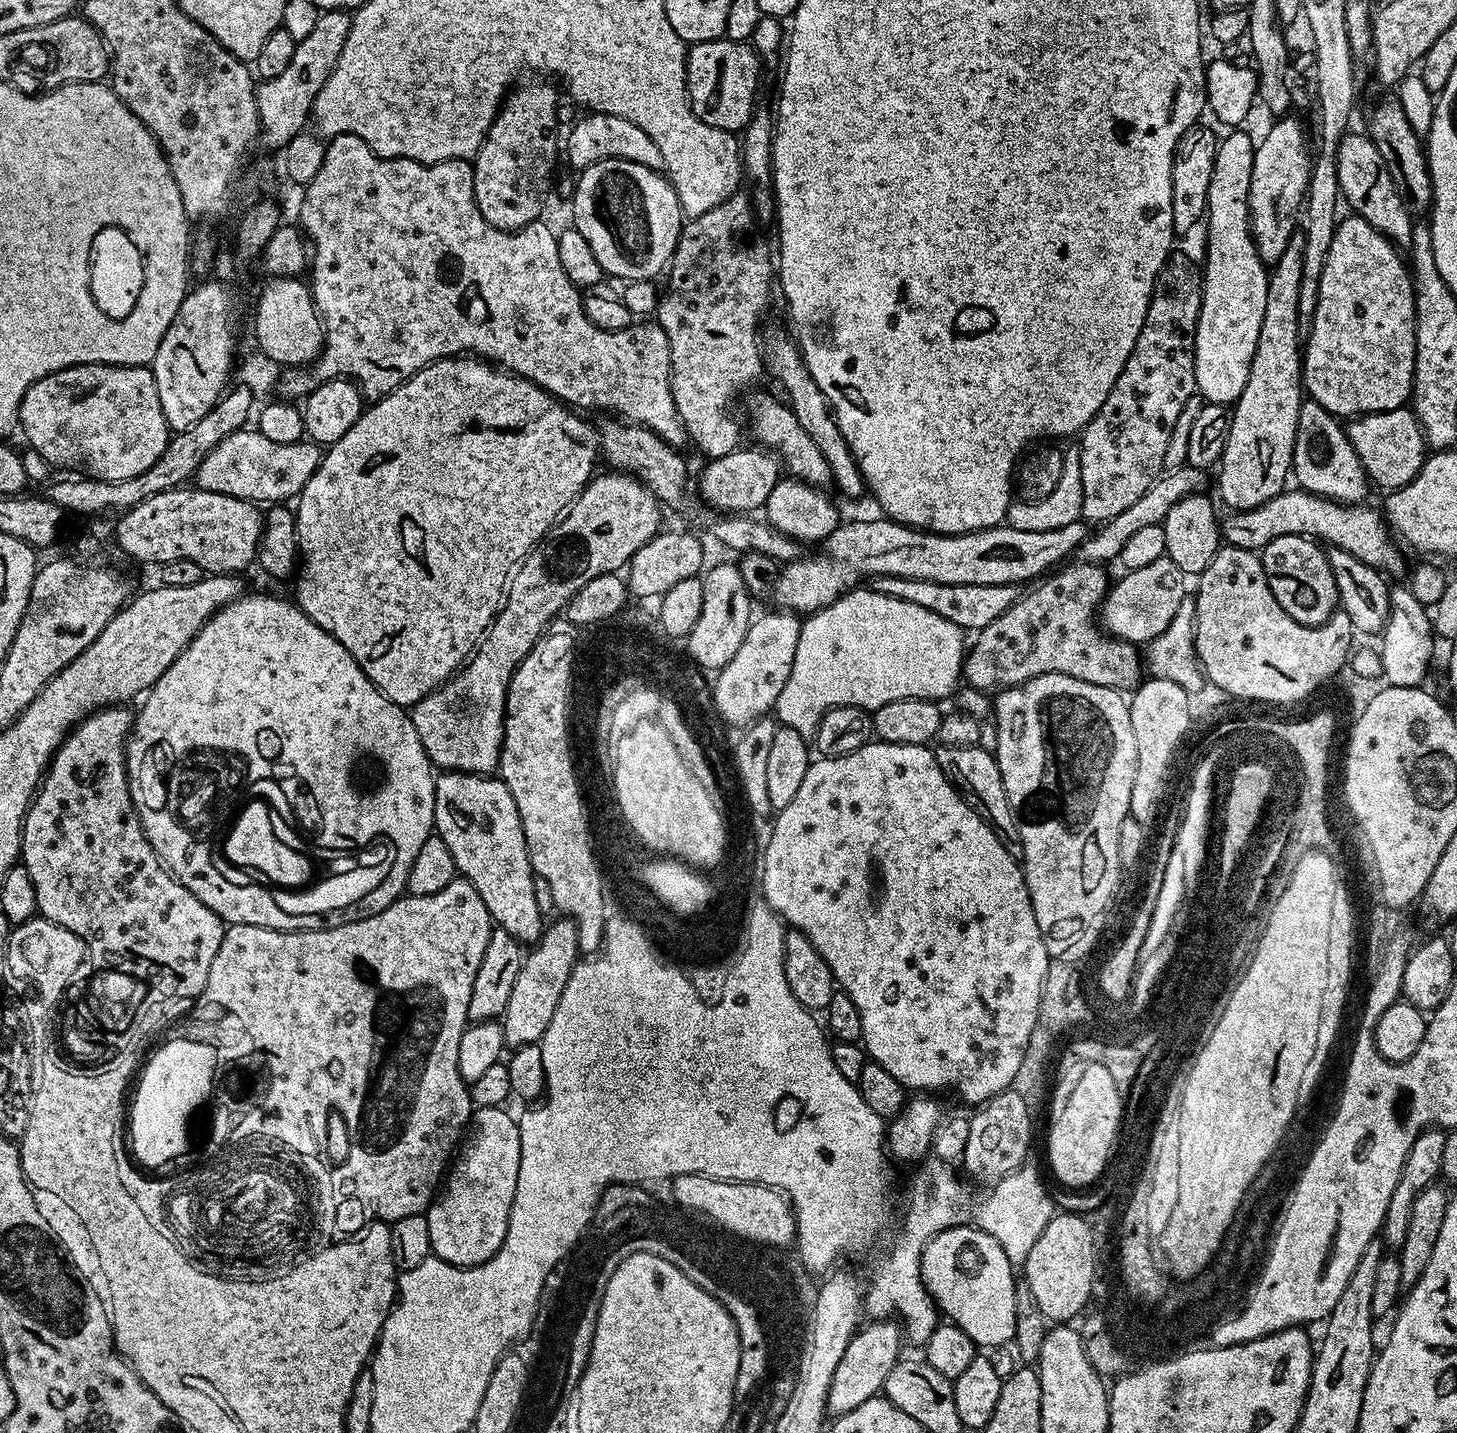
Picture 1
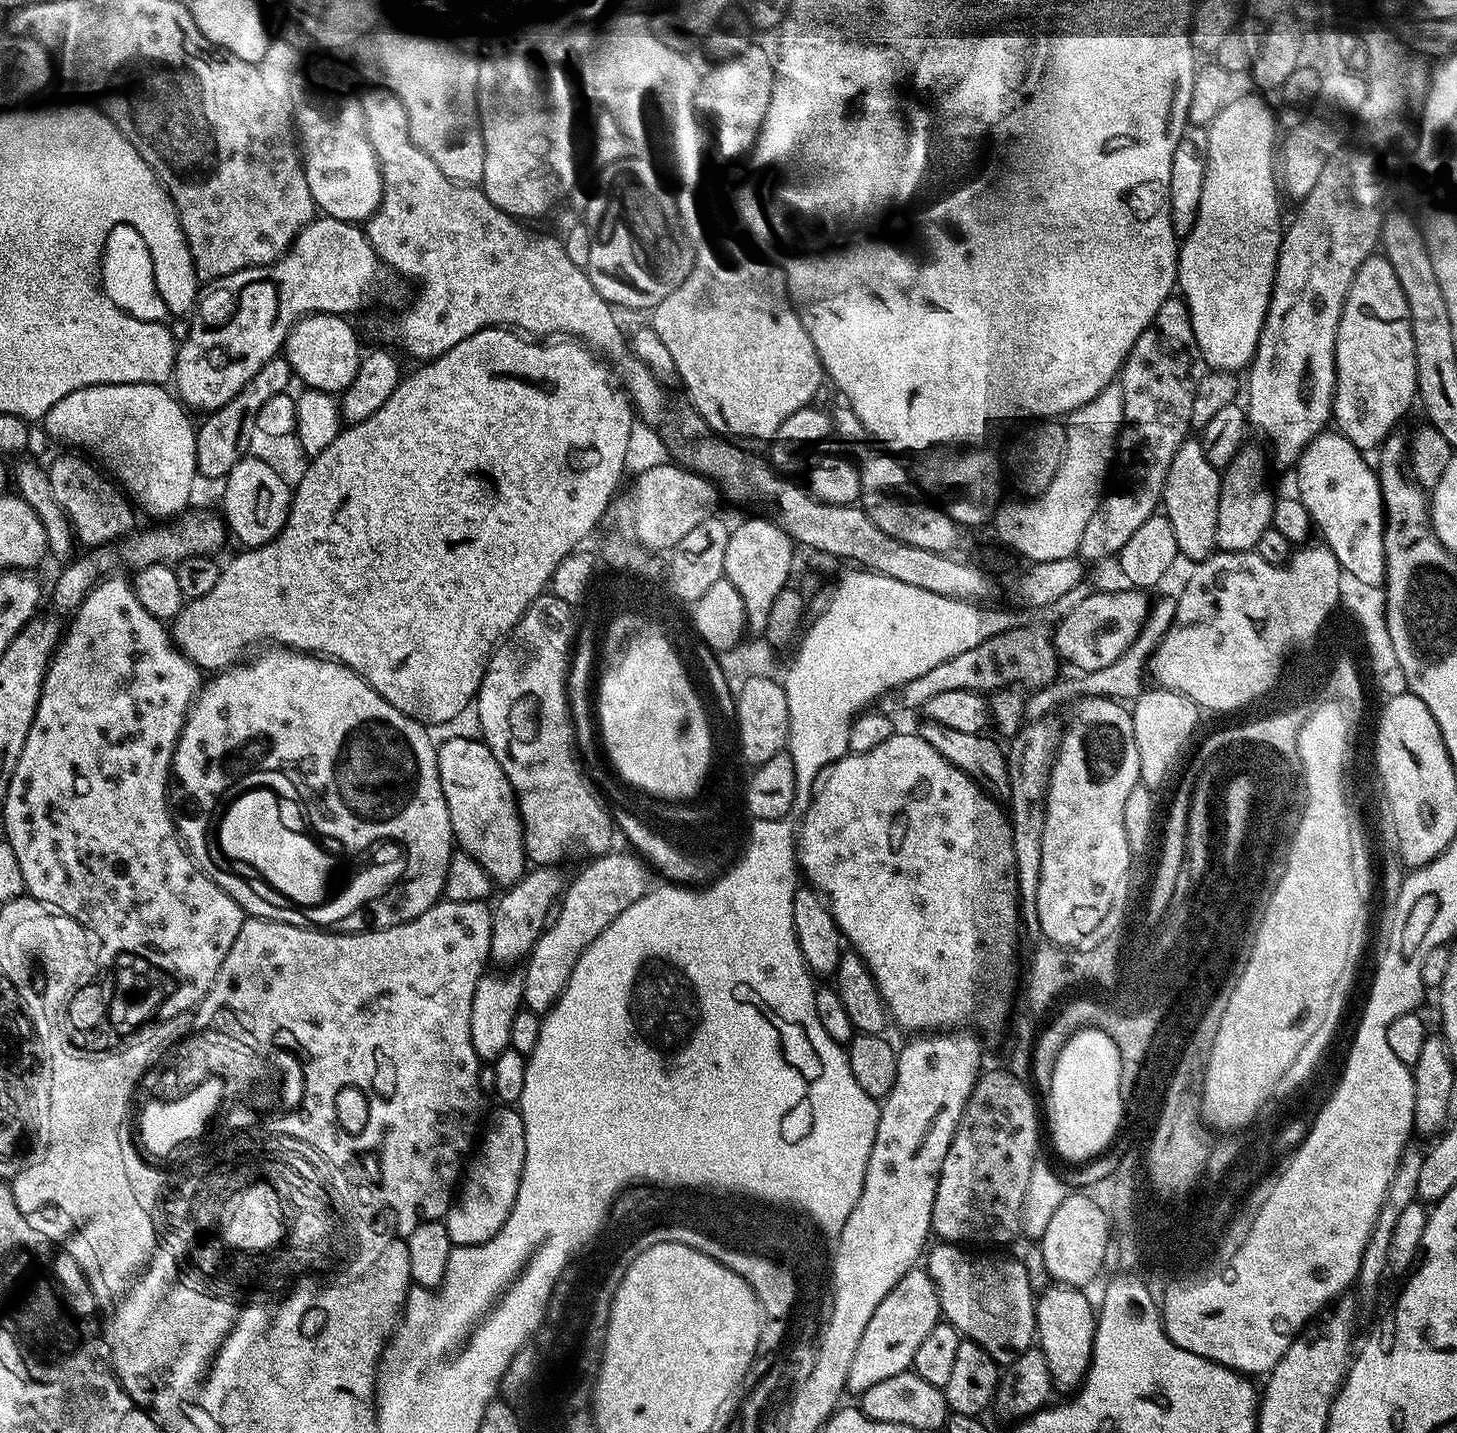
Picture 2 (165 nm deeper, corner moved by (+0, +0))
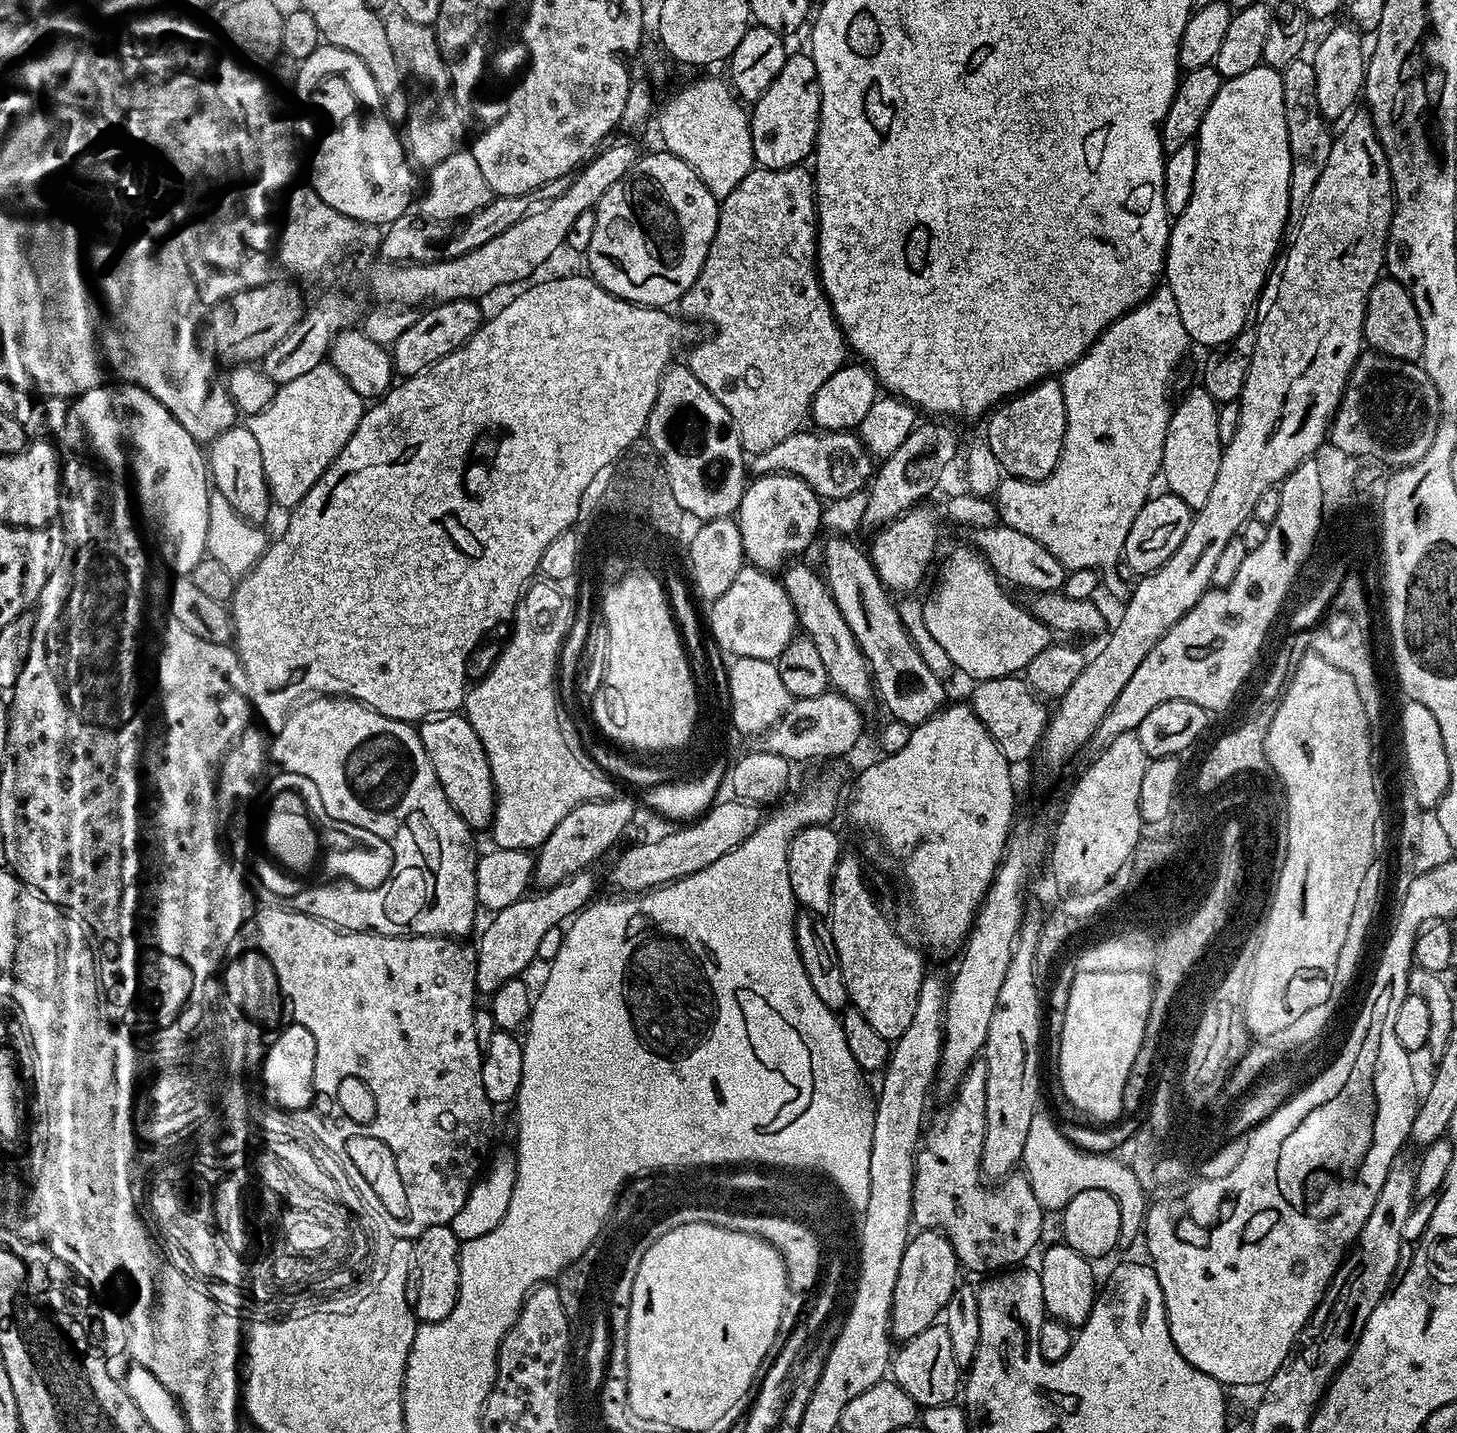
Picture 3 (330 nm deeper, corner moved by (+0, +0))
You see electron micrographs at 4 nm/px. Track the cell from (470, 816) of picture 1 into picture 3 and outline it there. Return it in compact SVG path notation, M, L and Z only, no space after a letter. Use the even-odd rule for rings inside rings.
M445 714L429 718L419 725L418 731L422 746L428 751L428 757L434 766L434 774L438 778L450 806L454 806L454 810L467 822L469 828L473 830L487 829L491 825L492 815L496 809L496 787L492 781L492 771L490 762L486 758L486 750L474 730L474 726L470 726L467 716Z

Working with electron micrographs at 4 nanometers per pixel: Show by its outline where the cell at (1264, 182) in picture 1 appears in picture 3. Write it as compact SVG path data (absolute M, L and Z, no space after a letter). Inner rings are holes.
M1345 22L1337 28L1330 29L1321 38L1316 53L1311 53L1310 59L1314 66L1316 97L1320 114L1329 122L1335 122L1339 116L1347 117L1357 107L1355 106L1356 99L1359 101L1364 91L1366 44L1364 48L1360 39L1362 39L1361 33L1351 23Z

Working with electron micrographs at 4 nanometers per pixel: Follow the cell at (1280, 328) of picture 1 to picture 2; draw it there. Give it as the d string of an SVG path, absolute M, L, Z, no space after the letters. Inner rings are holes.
M1252 442L1245 443L1240 453L1223 469L1218 502L1218 534L1216 547L1221 552L1251 552L1258 538L1272 522L1274 495L1268 489L1266 452ZM1264 456L1265 460L1264 461Z

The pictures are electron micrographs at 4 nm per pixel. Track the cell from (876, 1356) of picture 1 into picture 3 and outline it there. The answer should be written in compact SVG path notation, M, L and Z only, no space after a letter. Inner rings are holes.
M920 1230L909 1239L902 1254L902 1266L898 1266L898 1282L894 1282L892 1299L890 1332L895 1339L897 1336L897 1341L914 1338L922 1334L922 1330L937 1323L944 1306L950 1302L952 1291L958 1287L956 1268L958 1261L954 1248L941 1232Z

